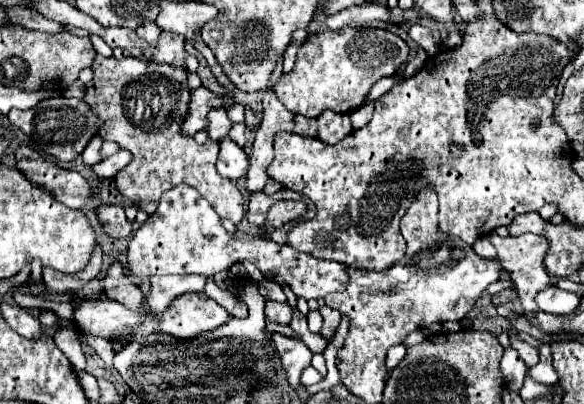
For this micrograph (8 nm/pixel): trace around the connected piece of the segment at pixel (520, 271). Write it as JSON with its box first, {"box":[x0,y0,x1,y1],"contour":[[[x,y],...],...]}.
{"box":[487,231,551,311],"contour":[[[495,231],[489,233],[487,237],[493,243],[493,247],[497,249],[503,269],[509,273],[509,277],[513,279],[513,283],[517,287],[523,311],[537,311],[535,295],[539,291],[543,291],[543,289],[551,287],[549,273],[547,273],[547,269],[543,265],[543,257],[545,257],[545,251],[547,251],[547,239],[543,239],[539,235],[531,235],[531,233],[519,235],[519,237],[499,237]]]}

